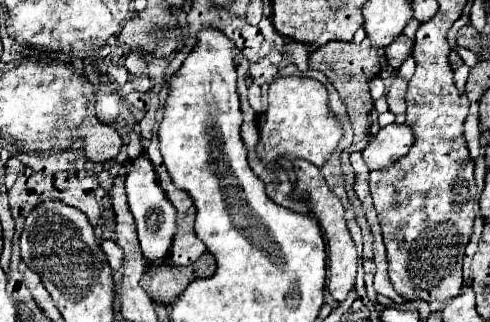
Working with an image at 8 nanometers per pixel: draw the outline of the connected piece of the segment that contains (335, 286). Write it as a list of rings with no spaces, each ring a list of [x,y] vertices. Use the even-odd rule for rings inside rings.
[[[296,160],[294,172],[298,178],[296,188],[306,196],[310,210],[312,210],[312,216],[318,220],[318,224],[322,226],[322,232],[326,236],[326,244],[328,244],[328,290],[334,296],[334,300],[344,302],[348,292],[356,284],[356,246],[348,234],[348,228],[346,228],[344,208],[342,208],[338,196],[328,188],[318,166],[312,166],[312,162],[308,162],[308,160]]]

